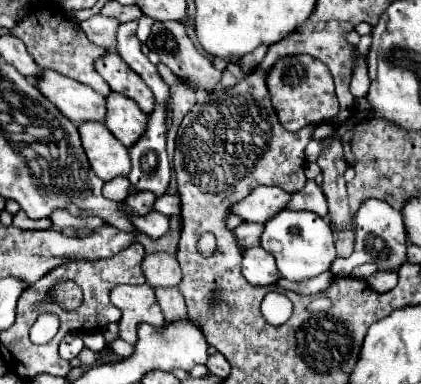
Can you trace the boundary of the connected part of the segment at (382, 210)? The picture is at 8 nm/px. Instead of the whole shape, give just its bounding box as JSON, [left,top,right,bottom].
[333,198,405,276]

